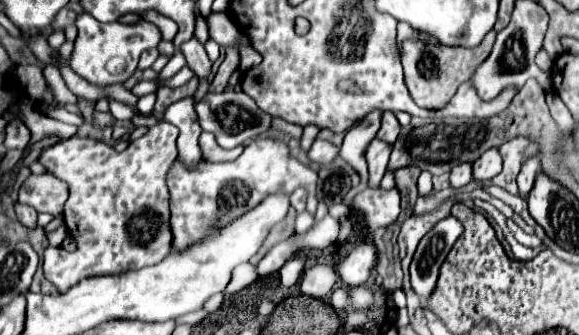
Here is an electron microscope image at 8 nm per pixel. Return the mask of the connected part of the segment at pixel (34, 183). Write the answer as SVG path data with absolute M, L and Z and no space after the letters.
M45 171L41 175L29 175L19 189L19 201L35 207L39 213L49 213L53 217L63 215L63 205L69 197L69 187L65 181Z

